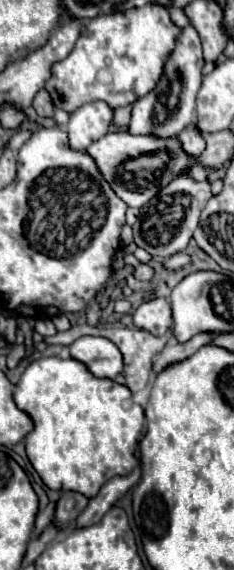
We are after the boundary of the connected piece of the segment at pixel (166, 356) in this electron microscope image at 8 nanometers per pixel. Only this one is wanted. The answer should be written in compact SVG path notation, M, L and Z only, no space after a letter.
M202 333L202 335L192 337L188 343L166 345L166 347L160 351L158 359L154 361L154 365L152 365L154 375L156 375L156 373L160 373L160 371L164 371L166 367L170 367L170 365L174 365L174 363L180 363L180 361L188 359L190 355L194 355L194 353L196 353L202 345L206 345L206 343L208 343L208 341L212 341L214 337L216 337L214 333Z

